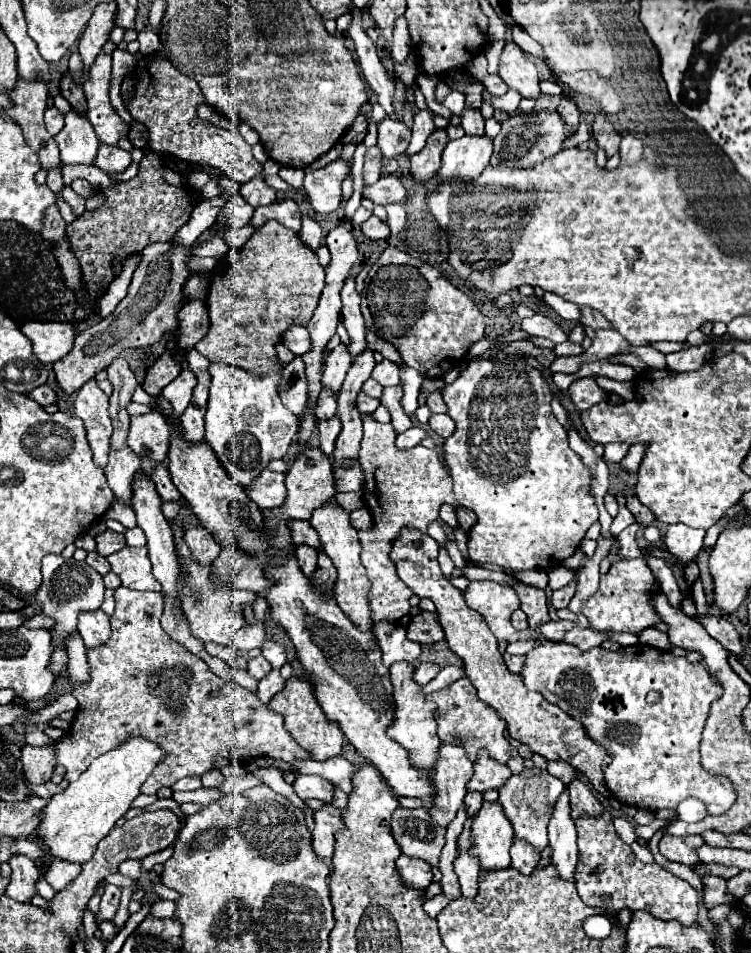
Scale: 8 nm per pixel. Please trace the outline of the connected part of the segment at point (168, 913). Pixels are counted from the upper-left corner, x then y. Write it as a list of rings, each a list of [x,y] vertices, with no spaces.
[[[158,899],[152,905],[152,915],[154,917],[172,917],[176,911],[176,903],[174,901],[166,901],[166,899]]]

